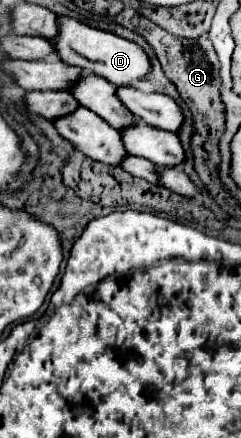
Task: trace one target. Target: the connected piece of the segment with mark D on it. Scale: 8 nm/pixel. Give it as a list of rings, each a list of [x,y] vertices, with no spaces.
[[[65,16],[59,20],[59,38],[55,50],[63,58],[63,62],[69,62],[71,66],[83,66],[85,70],[107,78],[115,86],[131,86],[151,72],[151,60],[139,44]]]

